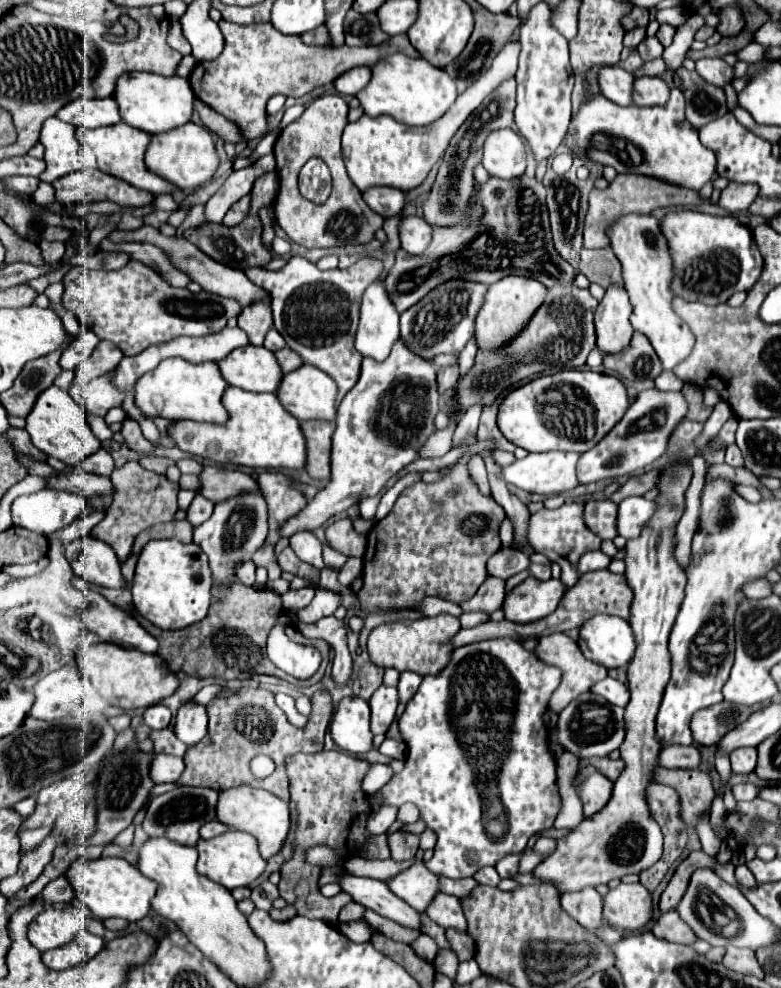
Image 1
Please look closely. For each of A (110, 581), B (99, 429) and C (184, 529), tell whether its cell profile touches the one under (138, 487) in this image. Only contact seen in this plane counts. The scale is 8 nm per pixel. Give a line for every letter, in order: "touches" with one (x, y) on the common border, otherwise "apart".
A: touches (108, 545)
B: apart
C: touches (147, 529)

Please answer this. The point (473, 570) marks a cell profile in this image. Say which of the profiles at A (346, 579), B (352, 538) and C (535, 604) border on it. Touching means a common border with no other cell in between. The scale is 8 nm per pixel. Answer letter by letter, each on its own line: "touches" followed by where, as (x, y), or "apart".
A: touches (362, 567)
B: touches (365, 546)
C: apart

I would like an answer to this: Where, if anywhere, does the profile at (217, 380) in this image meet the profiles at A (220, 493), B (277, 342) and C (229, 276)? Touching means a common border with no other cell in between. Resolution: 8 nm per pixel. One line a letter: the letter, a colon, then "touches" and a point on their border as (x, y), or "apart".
A: apart
B: apart
C: apart

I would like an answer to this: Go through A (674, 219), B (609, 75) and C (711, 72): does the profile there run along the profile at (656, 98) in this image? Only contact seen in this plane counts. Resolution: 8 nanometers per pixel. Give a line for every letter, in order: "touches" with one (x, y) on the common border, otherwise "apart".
A: apart
B: touches (631, 90)
C: apart

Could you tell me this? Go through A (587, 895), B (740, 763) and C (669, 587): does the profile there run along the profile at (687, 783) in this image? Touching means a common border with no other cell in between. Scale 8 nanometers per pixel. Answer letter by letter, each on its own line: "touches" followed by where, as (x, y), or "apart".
A: apart
B: apart
C: touches (655, 773)

